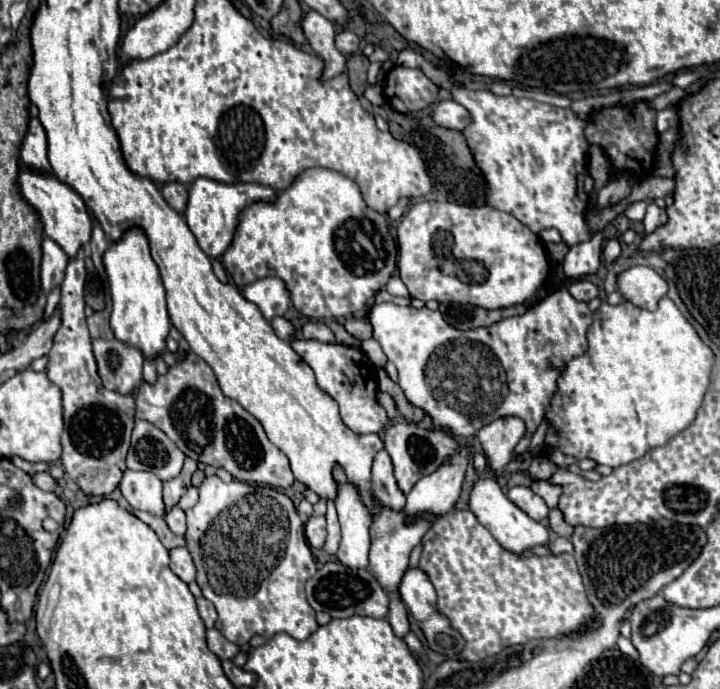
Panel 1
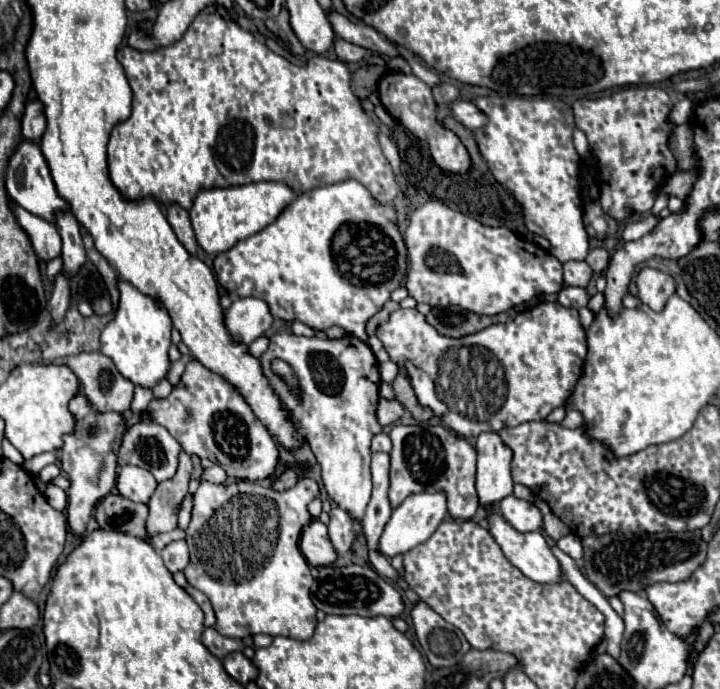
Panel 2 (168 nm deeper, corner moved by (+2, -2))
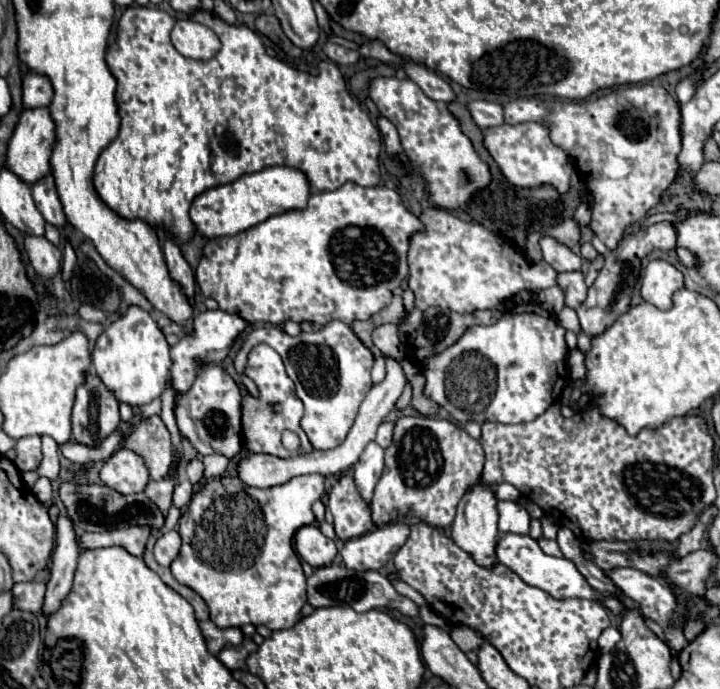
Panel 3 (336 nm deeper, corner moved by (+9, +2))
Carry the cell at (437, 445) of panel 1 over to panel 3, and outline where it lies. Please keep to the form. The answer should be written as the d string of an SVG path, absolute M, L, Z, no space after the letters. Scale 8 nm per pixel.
M403 416L395 424L393 444L385 450L385 470L371 500L373 522L385 526L397 518L413 516L433 528L447 530L463 494L481 478L485 456L479 440L449 420Z

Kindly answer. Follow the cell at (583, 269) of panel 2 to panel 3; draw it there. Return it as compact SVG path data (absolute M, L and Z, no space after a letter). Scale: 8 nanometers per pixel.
M581 272L559 274L557 276L557 284L565 292L565 304L569 308L577 308L577 306L583 304L585 296L587 296L587 286L585 286L585 280L583 280Z

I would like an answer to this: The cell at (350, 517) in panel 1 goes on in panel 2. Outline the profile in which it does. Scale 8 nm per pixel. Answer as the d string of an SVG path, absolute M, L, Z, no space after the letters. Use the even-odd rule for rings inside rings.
M278 332L278 336L270 336L270 346L260 356L260 360L264 364L264 374L268 380L272 380L272 388L280 392L284 406L292 412L298 432L310 444L322 468L322 482L330 500L346 510L354 522L362 522L372 492L370 440L374 434L382 432L382 426L376 418L382 380L378 374L376 356L372 354L370 346L362 340L356 340L354 336L322 340ZM276 358L294 368L302 396L298 396L288 382L270 372L272 360Z

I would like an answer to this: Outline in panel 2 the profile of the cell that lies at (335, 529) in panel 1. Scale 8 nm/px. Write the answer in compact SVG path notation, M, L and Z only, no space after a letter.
M336 506L330 510L328 536L338 554L348 552L352 548L354 540L360 536L360 532L362 532L362 526L358 526L344 510L340 510Z

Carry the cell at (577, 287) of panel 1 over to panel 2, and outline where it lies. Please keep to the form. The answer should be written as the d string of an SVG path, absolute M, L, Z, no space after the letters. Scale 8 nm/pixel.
M568 286L568 288L562 288L560 294L558 294L558 302L564 304L566 308L582 308L586 306L590 300L590 294L586 288L580 288L580 286Z

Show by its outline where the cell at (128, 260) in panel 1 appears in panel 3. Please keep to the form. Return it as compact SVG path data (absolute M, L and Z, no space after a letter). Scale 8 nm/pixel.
M131 306L125 316L115 320L93 348L93 372L103 380L107 390L113 392L117 402L125 402L131 408L139 408L161 396L167 388L171 364L169 344L163 332L159 332L151 314L137 306Z

